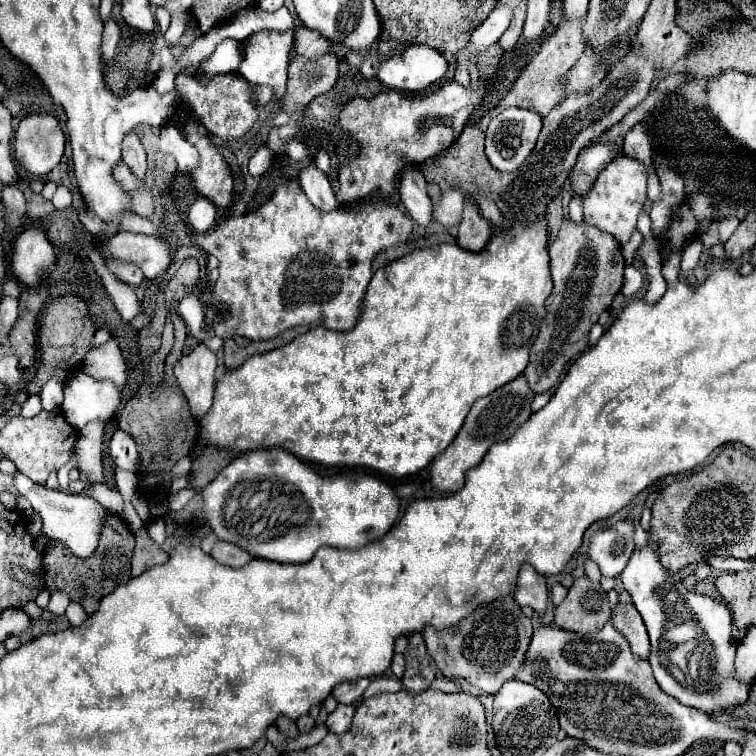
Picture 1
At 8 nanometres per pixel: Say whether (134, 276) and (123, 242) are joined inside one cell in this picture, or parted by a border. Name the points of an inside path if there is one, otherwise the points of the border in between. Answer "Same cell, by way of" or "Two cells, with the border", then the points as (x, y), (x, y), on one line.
Two cells, with the border (107, 263), (108, 261), (112, 261), (112, 259), (115, 259), (116, 261), (136, 264), (137, 266), (141, 267), (141, 270), (143, 271), (146, 280)

